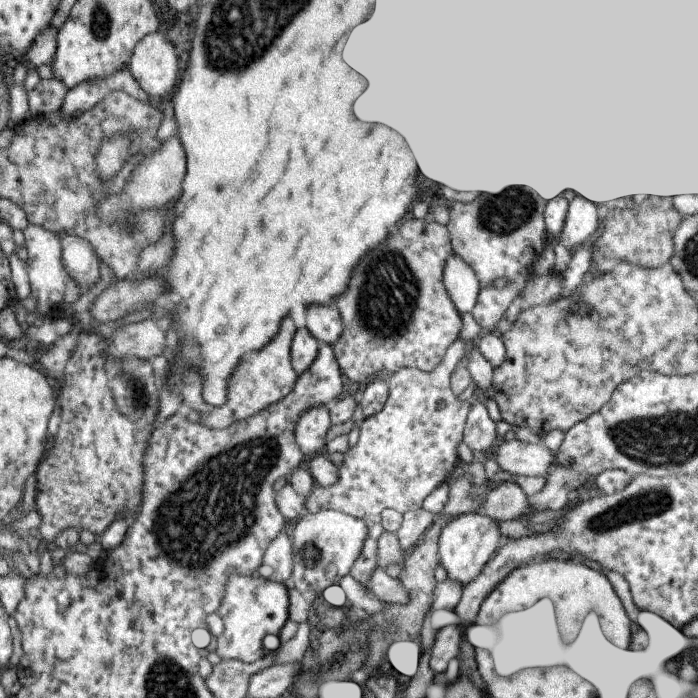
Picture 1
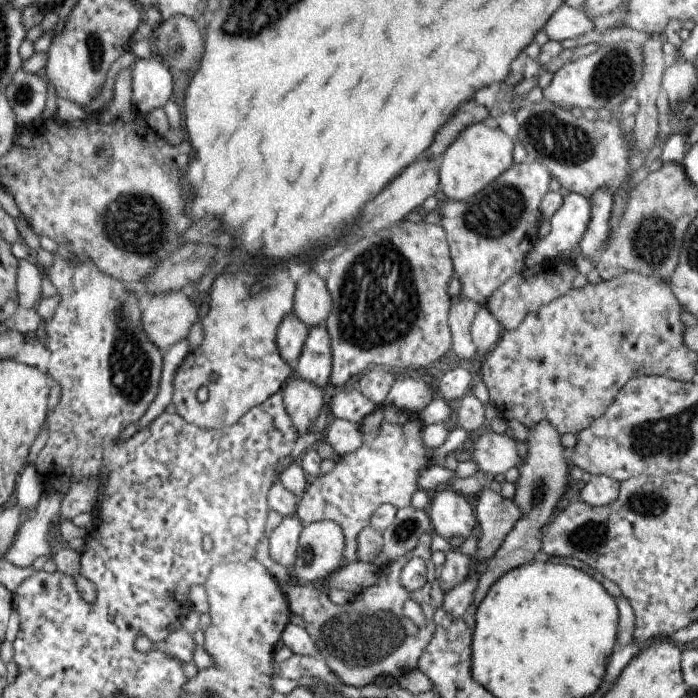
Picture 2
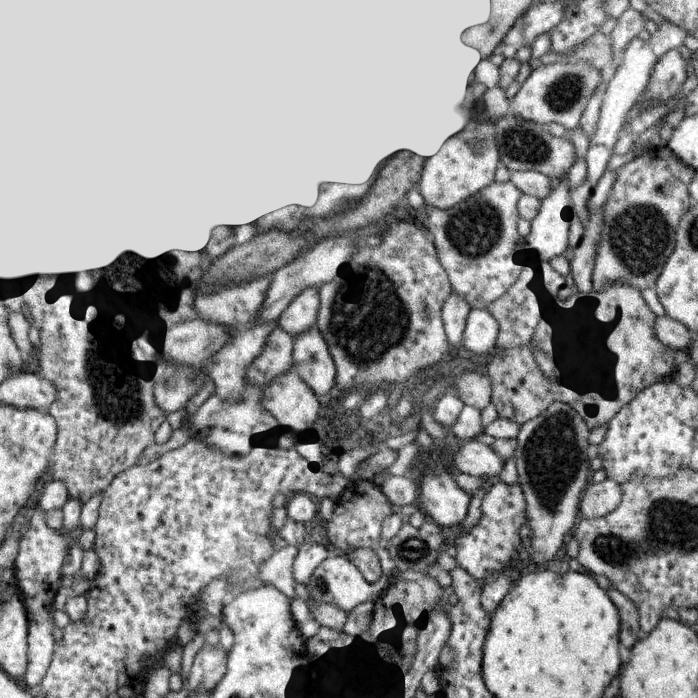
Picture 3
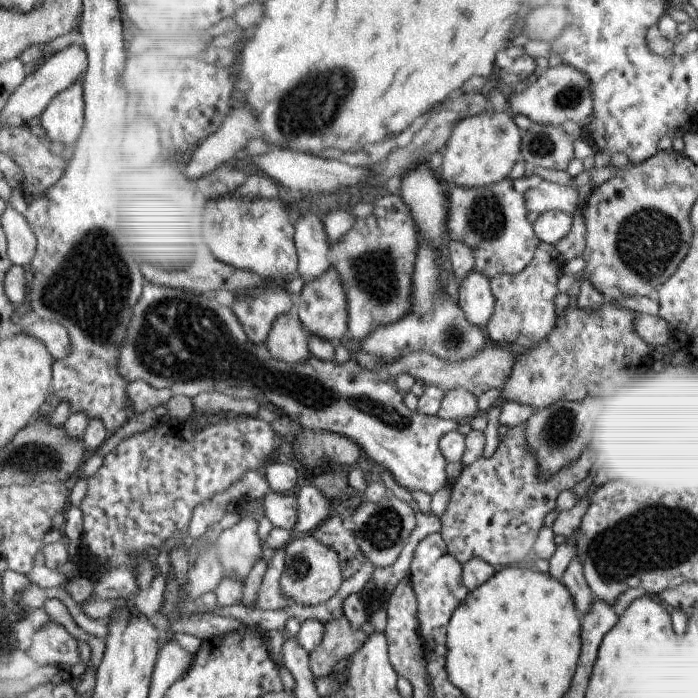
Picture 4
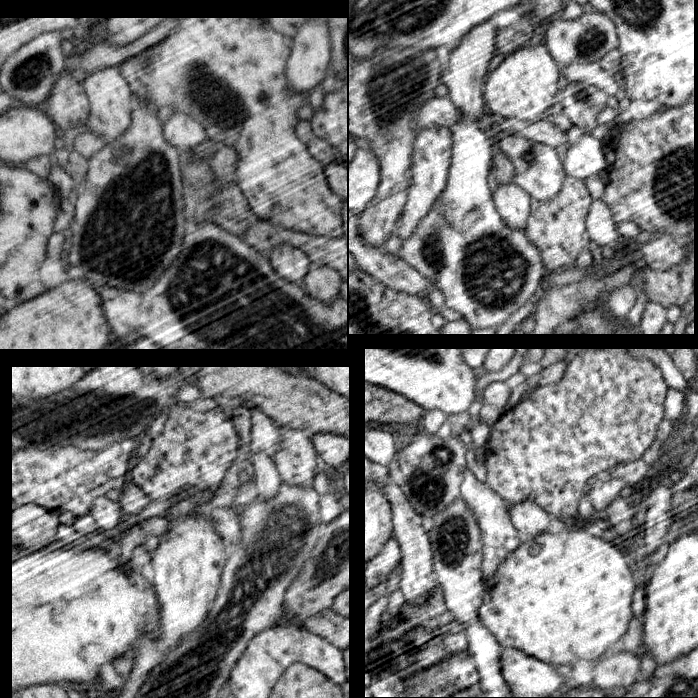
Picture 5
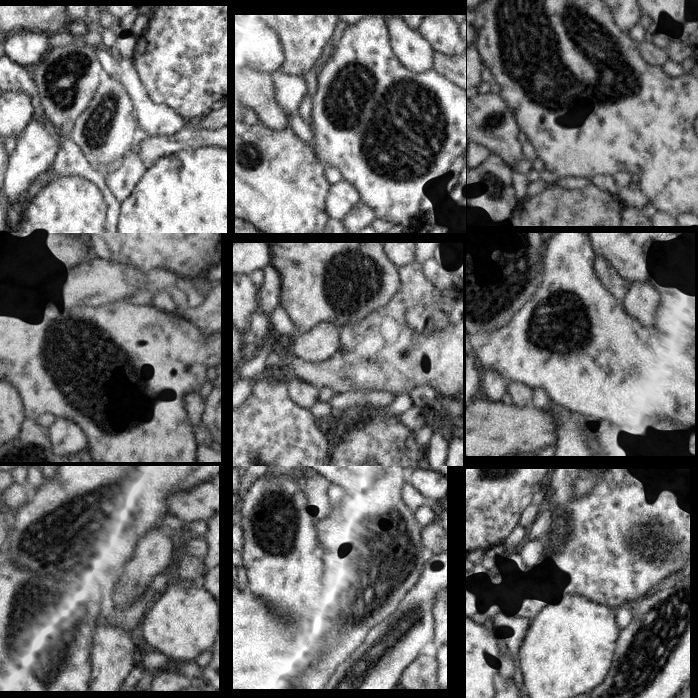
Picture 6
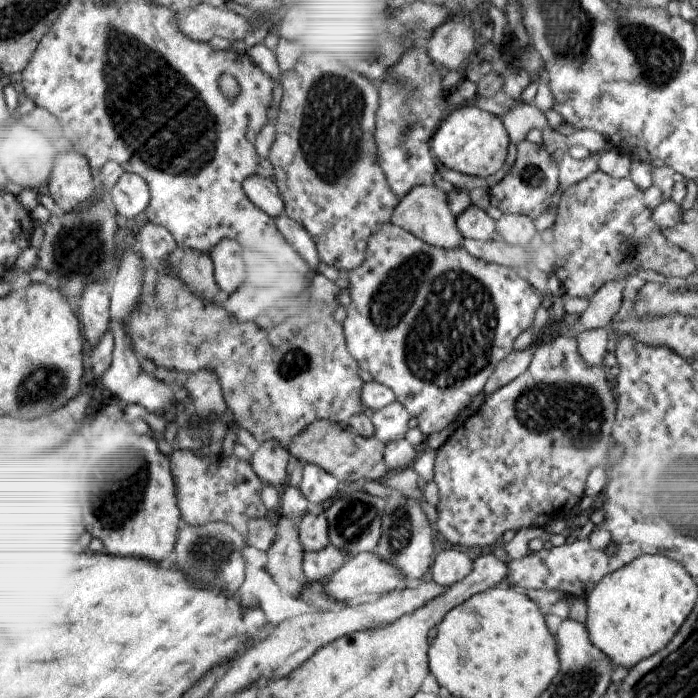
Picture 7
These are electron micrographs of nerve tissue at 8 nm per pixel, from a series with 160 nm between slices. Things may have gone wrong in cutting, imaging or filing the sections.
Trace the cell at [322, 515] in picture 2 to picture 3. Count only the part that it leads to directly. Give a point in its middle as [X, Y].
[357, 523]

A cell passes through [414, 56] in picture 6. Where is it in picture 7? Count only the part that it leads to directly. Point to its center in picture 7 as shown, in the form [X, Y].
[424, 212]

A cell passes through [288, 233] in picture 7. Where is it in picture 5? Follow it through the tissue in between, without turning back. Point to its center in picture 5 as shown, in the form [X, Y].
[362, 179]

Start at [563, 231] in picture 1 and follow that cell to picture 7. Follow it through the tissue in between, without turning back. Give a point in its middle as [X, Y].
[516, 230]

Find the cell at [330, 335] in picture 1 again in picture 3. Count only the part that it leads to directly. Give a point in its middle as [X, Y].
[303, 315]

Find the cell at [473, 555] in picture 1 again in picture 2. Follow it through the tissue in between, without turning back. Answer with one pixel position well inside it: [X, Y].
[450, 515]

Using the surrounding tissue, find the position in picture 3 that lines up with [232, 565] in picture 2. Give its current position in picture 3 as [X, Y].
[250, 600]

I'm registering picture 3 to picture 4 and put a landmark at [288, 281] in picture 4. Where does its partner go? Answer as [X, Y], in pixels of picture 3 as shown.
[281, 312]

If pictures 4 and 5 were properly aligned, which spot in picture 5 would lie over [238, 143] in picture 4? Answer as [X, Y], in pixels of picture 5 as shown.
[284, 109]

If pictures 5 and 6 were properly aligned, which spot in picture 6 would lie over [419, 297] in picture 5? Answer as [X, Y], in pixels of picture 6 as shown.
[328, 160]

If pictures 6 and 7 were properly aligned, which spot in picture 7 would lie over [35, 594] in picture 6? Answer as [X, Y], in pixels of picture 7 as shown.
[334, 104]

